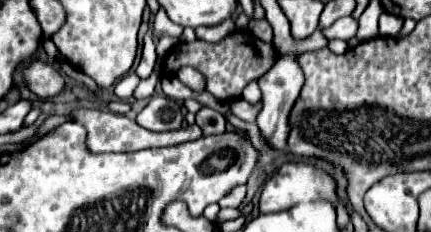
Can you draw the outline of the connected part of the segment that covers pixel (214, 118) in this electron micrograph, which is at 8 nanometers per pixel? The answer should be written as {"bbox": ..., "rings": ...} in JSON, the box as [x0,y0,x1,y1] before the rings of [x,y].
{"bbox":[195,108,225,136],"rings":[[[201,108],[197,114],[195,114],[195,122],[197,122],[197,126],[203,130],[203,134],[207,136],[207,134],[219,134],[219,132],[225,132],[225,118],[219,114],[219,112],[215,112],[215,110],[211,110],[211,108]]]}

